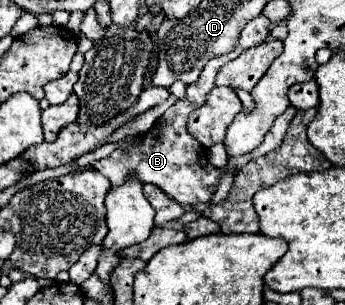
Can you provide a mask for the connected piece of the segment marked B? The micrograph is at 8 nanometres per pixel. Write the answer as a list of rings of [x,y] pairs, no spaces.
[[[257,16],[255,20],[251,20],[241,30],[241,36],[239,36],[239,42],[237,42],[235,50],[229,52],[229,54],[223,54],[223,56],[217,56],[217,58],[209,60],[207,66],[203,68],[199,80],[187,86],[185,100],[175,102],[153,124],[153,128],[139,138],[143,142],[135,142],[135,146],[125,148],[125,150],[115,150],[111,156],[107,156],[107,158],[103,158],[99,162],[93,162],[93,168],[99,170],[103,176],[107,176],[113,186],[123,184],[125,182],[125,176],[129,172],[135,172],[141,182],[159,186],[163,192],[167,192],[167,196],[171,196],[179,204],[191,204],[191,206],[195,206],[199,202],[209,202],[213,198],[215,190],[217,190],[217,182],[219,182],[221,170],[215,168],[207,160],[207,150],[189,134],[189,130],[187,130],[187,118],[189,118],[189,114],[193,110],[197,110],[199,106],[205,104],[209,92],[215,88],[215,76],[217,76],[219,68],[225,62],[237,58],[241,52],[245,52],[245,50],[249,50],[249,48],[265,42],[267,34],[269,34],[269,20],[265,20],[265,16]]]

